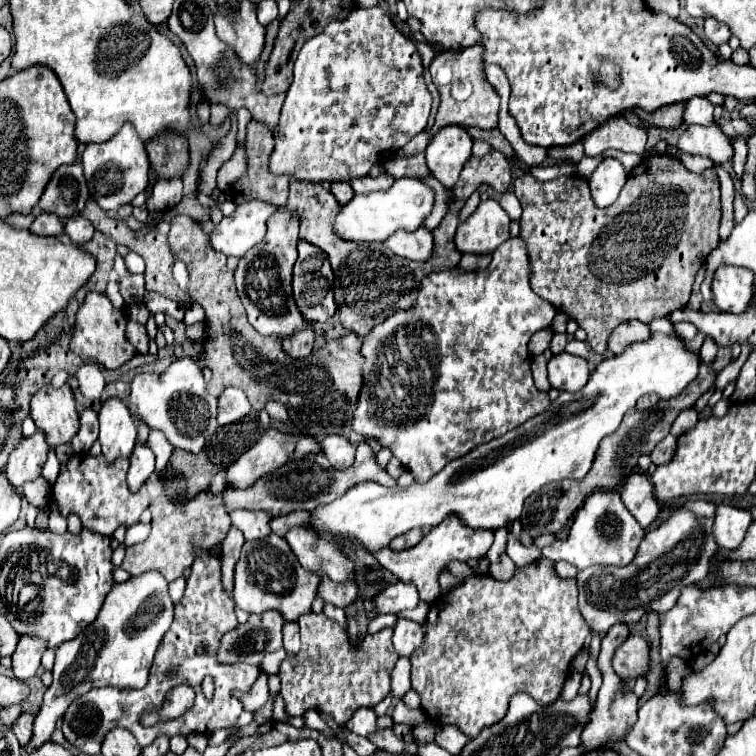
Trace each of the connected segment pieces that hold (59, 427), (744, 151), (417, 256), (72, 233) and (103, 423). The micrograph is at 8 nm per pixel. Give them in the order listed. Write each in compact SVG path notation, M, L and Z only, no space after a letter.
M44 385L32 397L30 411L36 427L44 431L46 443L58 447L70 443L80 425L80 415L76 411L76 401L68 385Z
M736 137L736 139L732 141L732 145L734 145L732 165L734 165L735 173L741 179L748 157L748 145L746 145L746 139L742 139L742 137Z
M400 229L392 233L384 241L384 245L400 257L412 261L426 261L432 255L432 233L426 229L416 229L416 231Z
M76 215L76 217L70 217L70 219L66 221L66 235L70 237L72 243L84 245L84 243L88 243L88 241L92 239L94 227L92 227L92 223L90 223L88 219Z
M112 397L104 401L100 413L100 437L102 453L108 461L116 457L130 457L136 445L136 423L126 403Z

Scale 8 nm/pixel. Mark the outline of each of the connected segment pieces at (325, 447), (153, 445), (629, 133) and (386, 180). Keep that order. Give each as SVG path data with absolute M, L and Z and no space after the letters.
M326 435L320 441L320 447L334 469L348 469L352 465L356 447L348 439L340 435Z
M150 429L150 437L148 437L148 447L154 451L154 455L156 455L156 473L160 473L164 467L166 467L166 463L168 463L168 459L170 459L170 455L172 455L172 445L168 443L168 439L160 433L160 431L154 431L154 429Z
M624 117L610 119L604 127L598 127L590 135L584 137L584 155L596 157L608 149L620 149L626 153L640 153L647 156L647 133L642 127L630 125Z
M386 173L378 175L378 177L358 177L358 179L352 179L350 185L354 189L354 193L372 193L372 191L384 191L384 187L390 187L394 183L394 179Z

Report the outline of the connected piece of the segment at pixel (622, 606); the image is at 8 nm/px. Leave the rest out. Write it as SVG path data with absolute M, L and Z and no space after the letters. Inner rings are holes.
M680 507L672 517L660 523L658 529L648 531L630 565L592 565L578 573L578 589L582 591L580 613L590 627L590 635L586 638L584 648L588 649L594 635L606 633L616 623L630 625L640 621L642 615L650 611L660 613L672 609L682 587L706 579L710 561L718 553L712 525L714 519L696 517L692 515L692 511ZM652 539L656 539L656 543Z

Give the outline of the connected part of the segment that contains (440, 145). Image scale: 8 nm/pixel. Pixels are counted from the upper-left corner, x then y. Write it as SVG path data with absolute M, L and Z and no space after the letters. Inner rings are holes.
M442 127L426 147L430 173L450 189L472 155L472 137L462 127Z

